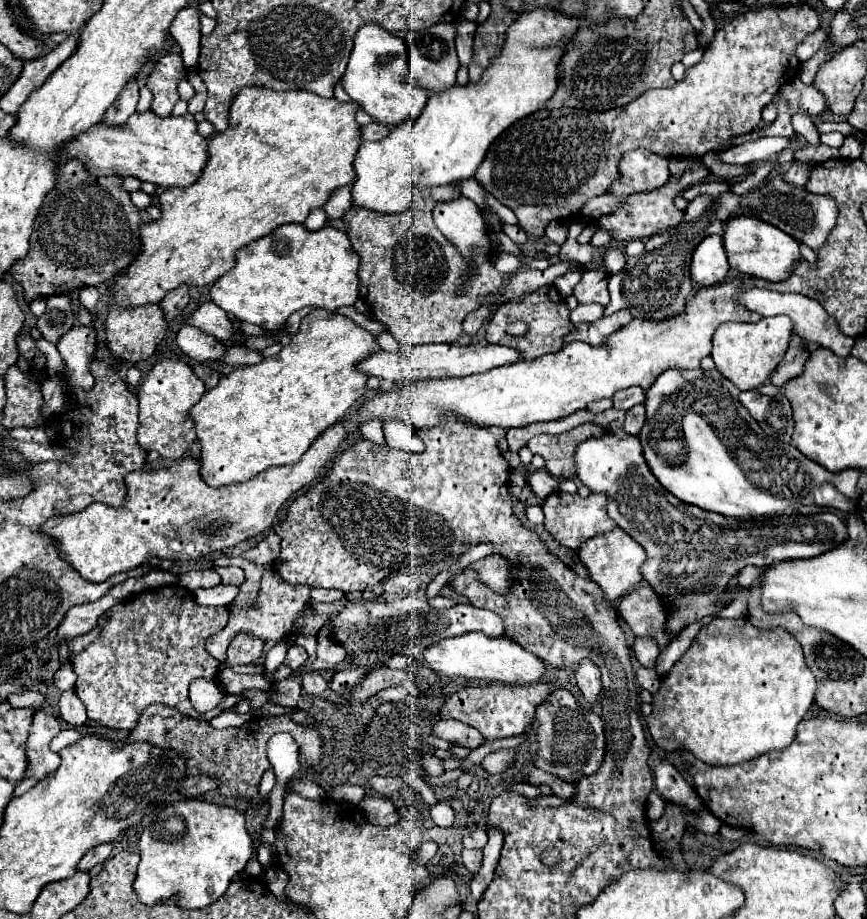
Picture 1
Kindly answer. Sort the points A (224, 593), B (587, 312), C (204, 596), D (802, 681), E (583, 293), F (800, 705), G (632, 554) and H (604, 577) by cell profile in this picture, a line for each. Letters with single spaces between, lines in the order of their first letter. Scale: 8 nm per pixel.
A C
B
D F
E
G H

